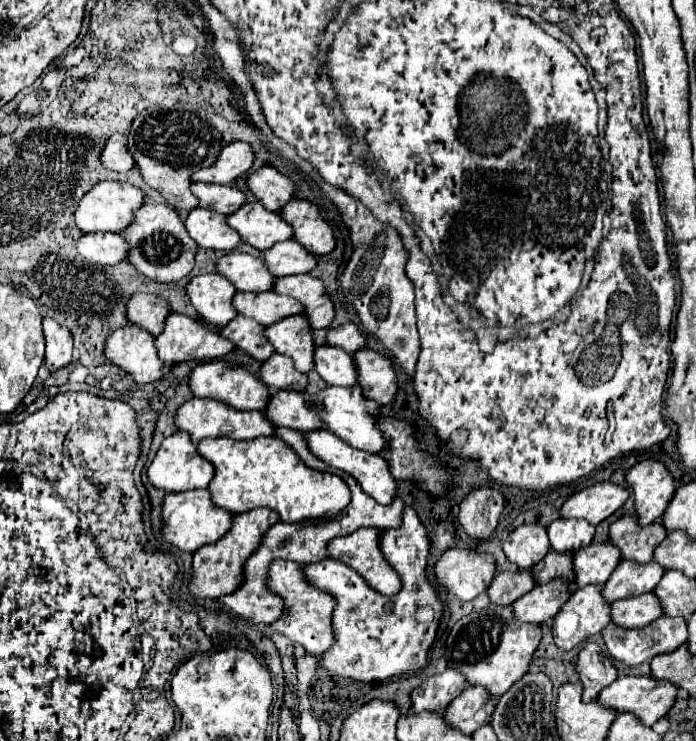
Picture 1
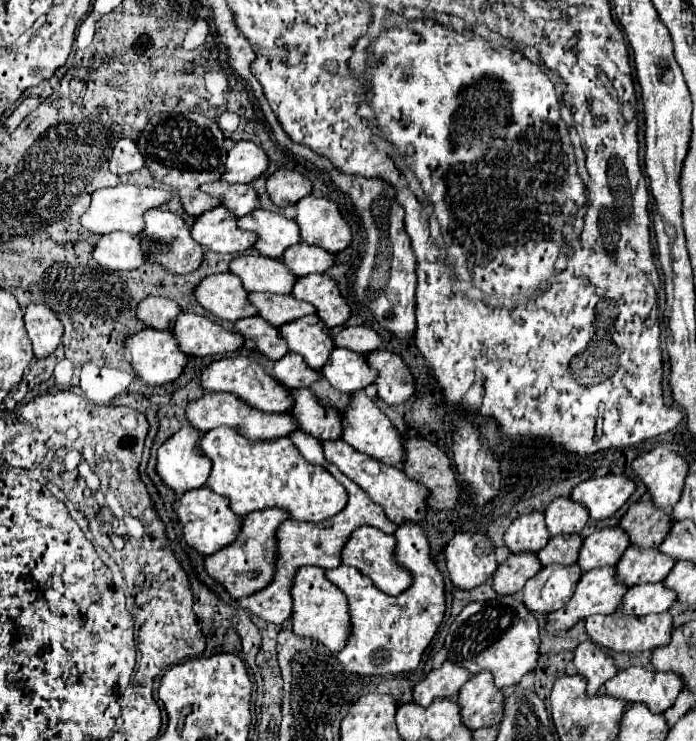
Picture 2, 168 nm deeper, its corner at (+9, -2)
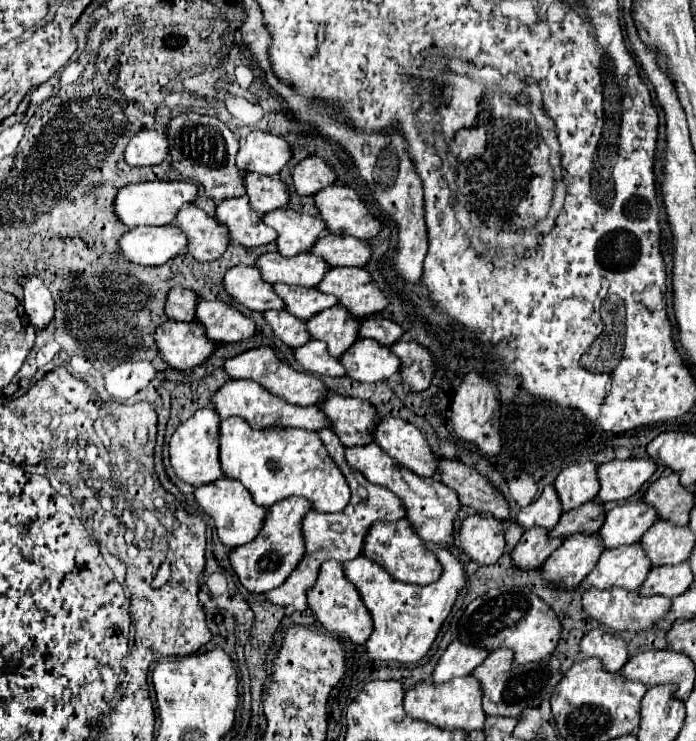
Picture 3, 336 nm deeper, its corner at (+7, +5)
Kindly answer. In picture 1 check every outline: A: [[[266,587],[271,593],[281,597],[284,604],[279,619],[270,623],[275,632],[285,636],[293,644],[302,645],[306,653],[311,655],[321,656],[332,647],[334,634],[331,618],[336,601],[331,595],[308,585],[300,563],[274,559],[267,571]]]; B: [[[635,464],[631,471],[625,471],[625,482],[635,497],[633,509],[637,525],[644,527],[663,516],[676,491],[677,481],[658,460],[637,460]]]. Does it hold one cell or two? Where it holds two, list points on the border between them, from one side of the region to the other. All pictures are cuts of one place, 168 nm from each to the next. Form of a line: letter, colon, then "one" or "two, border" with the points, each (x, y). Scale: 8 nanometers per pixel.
A: one
B: one

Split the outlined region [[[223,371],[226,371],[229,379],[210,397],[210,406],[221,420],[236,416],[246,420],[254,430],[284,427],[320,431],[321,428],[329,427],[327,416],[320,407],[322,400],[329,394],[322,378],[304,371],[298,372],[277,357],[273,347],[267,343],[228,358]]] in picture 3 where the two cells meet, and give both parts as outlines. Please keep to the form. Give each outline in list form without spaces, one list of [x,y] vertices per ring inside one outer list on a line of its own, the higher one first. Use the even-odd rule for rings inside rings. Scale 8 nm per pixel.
[[[267,343],[228,358],[224,362],[223,371],[226,371],[229,379],[253,380],[271,395],[289,404],[297,404],[297,406],[320,405],[325,396],[329,394],[328,387],[321,381],[321,377],[304,373],[304,371],[298,372],[282,358],[277,357],[273,347],[268,346]]]
[[[228,379],[211,395],[210,406],[218,413],[221,420],[236,416],[246,420],[254,430],[284,427],[320,431],[321,428],[329,427],[327,416],[323,414],[320,405],[297,406],[297,404],[289,404],[289,402],[271,395],[253,380]]]

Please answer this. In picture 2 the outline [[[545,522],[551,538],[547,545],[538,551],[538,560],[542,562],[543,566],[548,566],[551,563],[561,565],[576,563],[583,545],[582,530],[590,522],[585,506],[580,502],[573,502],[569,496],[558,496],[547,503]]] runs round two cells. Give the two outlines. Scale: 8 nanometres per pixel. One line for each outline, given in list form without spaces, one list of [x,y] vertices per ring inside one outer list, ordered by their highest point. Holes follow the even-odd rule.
[[[558,496],[547,503],[545,522],[551,536],[563,534],[581,534],[583,528],[590,522],[585,506],[580,502],[573,502],[569,496]]]
[[[582,533],[551,536],[547,545],[545,545],[544,548],[538,551],[537,558],[539,561],[542,562],[543,566],[548,566],[551,563],[570,565],[577,562],[582,545],[583,545]]]

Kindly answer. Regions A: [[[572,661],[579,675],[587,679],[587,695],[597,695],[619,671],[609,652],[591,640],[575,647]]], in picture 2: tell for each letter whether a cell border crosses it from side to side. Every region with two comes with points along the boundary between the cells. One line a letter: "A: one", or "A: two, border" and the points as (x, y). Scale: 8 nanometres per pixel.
A: one

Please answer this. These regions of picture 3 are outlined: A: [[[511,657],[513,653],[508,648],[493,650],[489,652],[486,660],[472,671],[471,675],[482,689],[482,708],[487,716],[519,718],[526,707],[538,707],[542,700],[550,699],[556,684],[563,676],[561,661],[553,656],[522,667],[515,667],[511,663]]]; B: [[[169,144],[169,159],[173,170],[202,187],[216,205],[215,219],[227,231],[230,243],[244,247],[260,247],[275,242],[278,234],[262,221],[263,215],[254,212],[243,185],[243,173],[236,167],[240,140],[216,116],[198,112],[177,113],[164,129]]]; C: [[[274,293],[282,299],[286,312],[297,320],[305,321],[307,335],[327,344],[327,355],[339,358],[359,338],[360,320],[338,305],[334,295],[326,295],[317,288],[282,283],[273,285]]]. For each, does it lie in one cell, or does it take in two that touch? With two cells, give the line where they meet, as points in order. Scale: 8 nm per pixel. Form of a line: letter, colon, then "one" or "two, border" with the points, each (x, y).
A: one
B: two, border (245, 195), (227, 197), (217, 203)
C: two, border (337, 305), (331, 305), (322, 309), (304, 320)

